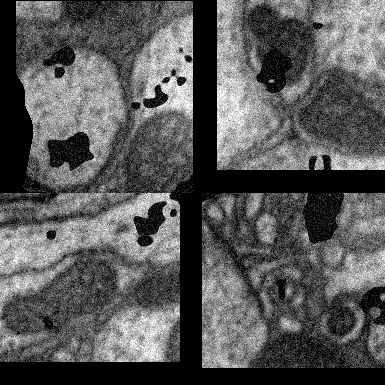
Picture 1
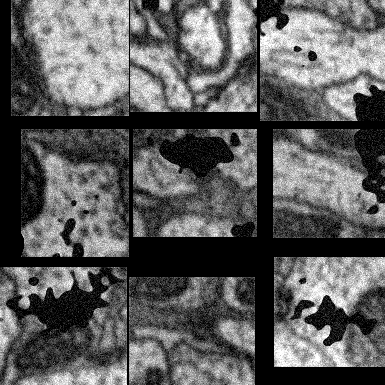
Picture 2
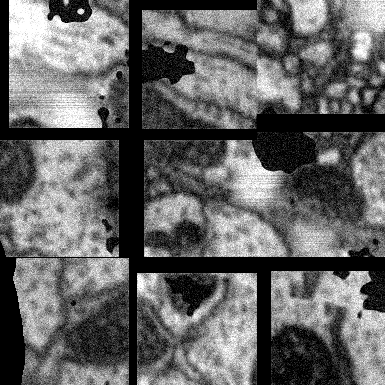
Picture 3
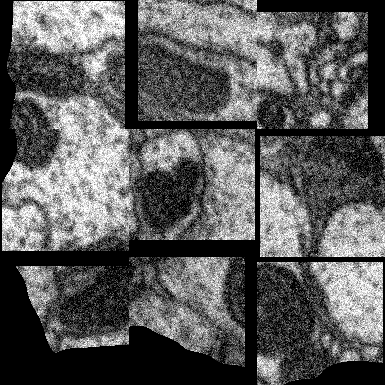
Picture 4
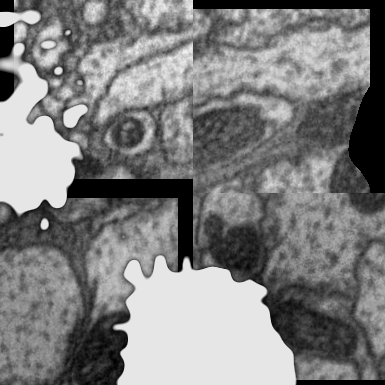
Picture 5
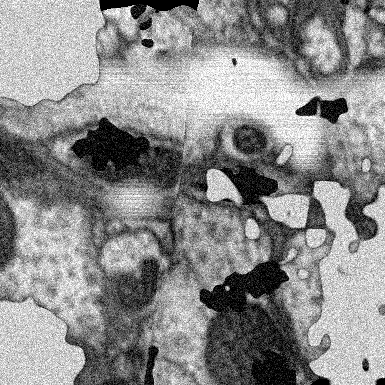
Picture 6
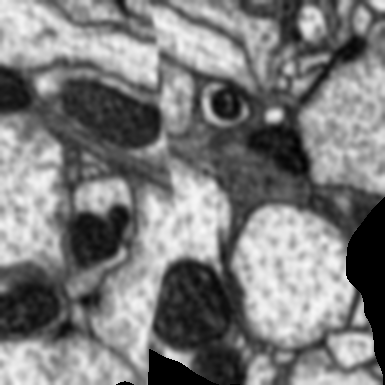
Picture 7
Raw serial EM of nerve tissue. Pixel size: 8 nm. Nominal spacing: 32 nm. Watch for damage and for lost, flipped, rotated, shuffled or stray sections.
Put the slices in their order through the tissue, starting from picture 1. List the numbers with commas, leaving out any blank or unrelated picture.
1, 3, 4, 7, 5, 6, 2

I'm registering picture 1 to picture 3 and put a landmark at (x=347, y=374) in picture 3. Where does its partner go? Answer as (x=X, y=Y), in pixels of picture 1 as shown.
(x=115, y=154)

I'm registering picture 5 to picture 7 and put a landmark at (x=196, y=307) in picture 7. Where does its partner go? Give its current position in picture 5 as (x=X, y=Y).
(x=113, y=356)

